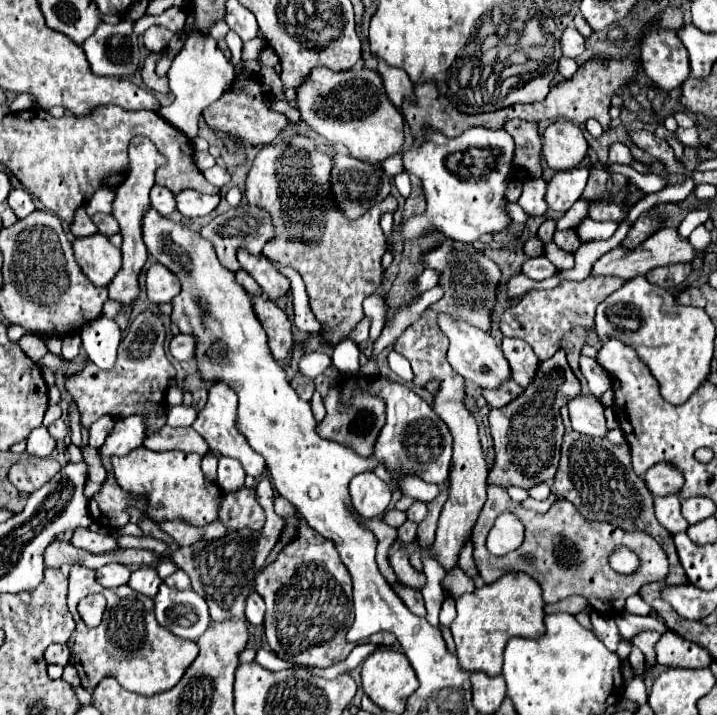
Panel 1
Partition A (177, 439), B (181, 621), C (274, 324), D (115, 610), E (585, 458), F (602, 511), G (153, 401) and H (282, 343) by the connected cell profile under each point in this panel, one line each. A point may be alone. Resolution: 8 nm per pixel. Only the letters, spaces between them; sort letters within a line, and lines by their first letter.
A
B
C H
D
E F
G

